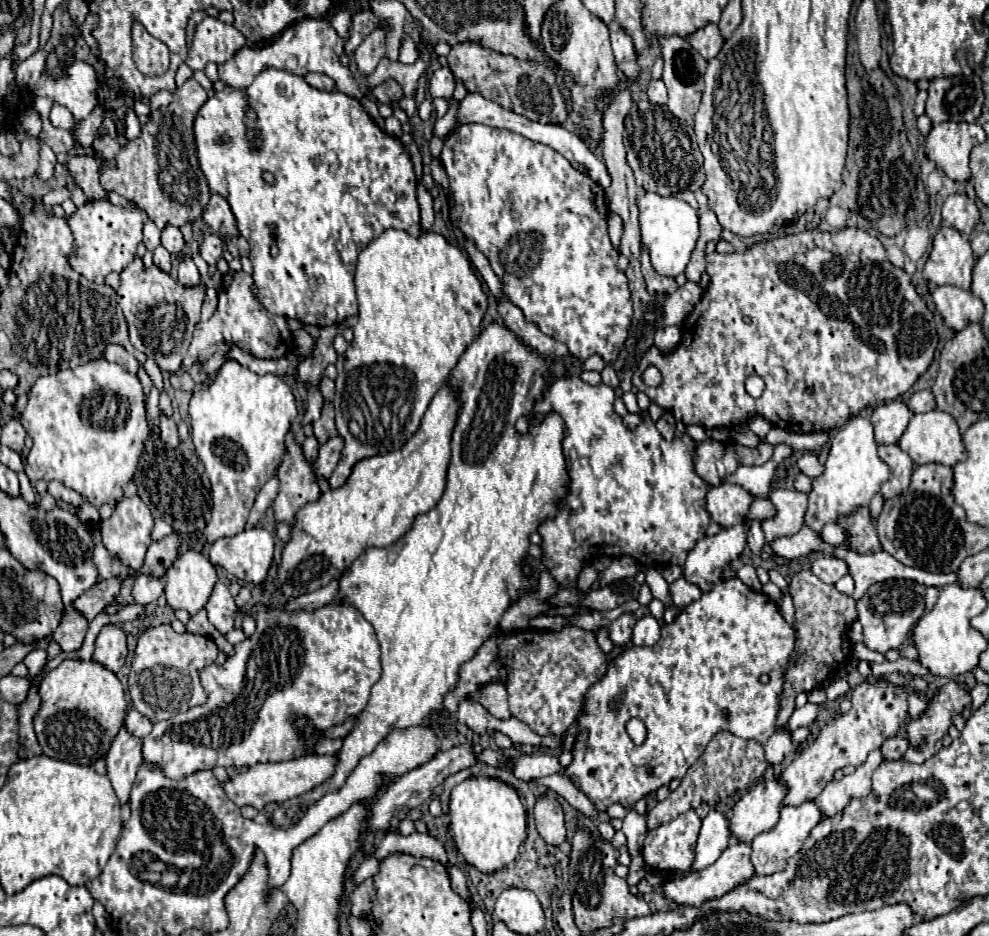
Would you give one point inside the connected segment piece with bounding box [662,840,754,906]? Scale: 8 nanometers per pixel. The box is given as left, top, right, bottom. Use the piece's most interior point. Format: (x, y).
(733, 868)

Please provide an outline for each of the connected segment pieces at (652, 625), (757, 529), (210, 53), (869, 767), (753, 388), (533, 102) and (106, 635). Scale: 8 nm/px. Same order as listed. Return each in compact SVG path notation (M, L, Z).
M644 616L636 622L632 642L634 646L654 646L660 640L660 624L654 620L654 616Z
M752 522L750 532L748 532L748 546L750 546L750 550L752 550L756 556L760 556L764 544L766 544L766 540L764 540L764 532L762 532L760 522Z
M206 16L196 26L192 44L188 48L186 64L192 72L204 70L208 62L224 64L244 44L246 44L246 38L234 26L224 24L218 18Z
M874 750L868 754L868 760L856 768L856 772L844 776L840 782L828 782L820 796L816 798L816 804L820 806L822 814L834 816L840 810L844 810L850 804L850 800L866 798L872 788L872 774L882 762L884 762L882 752Z
M750 375L745 380L747 393L752 397L760 397L765 388L764 381L757 375Z
M462 42L460 46L454 46L450 50L448 64L452 74L462 80L468 92L476 92L486 100L492 100L528 120L540 124L562 124L562 118L566 118L568 114L566 100L556 86L554 72L548 66L538 64L536 60L520 60L516 56L504 56L494 50L484 50L474 42Z
M108 624L100 630L96 644L94 644L94 656L92 660L108 668L110 672L118 672L124 666L126 660L126 636L120 628Z

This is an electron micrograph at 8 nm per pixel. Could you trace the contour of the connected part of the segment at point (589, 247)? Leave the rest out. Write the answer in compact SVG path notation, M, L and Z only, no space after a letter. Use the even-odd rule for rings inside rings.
M484 124L458 126L444 140L440 160L450 178L450 192L454 194L456 206L452 218L466 238L484 252L494 274L504 284L506 298L546 336L566 344L578 360L598 354L606 364L614 362L628 334L632 300L626 276L616 268L618 252L612 248L606 232L608 206L598 192L602 188L586 174L574 170L550 146L532 142L512 130Z

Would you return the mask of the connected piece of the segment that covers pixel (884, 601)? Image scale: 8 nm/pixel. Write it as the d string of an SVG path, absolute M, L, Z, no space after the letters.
M890 580L870 586L862 600L856 604L858 622L864 626L864 644L870 650L886 654L890 648L898 648L906 642L912 628L924 614L924 598L908 598L908 580Z

